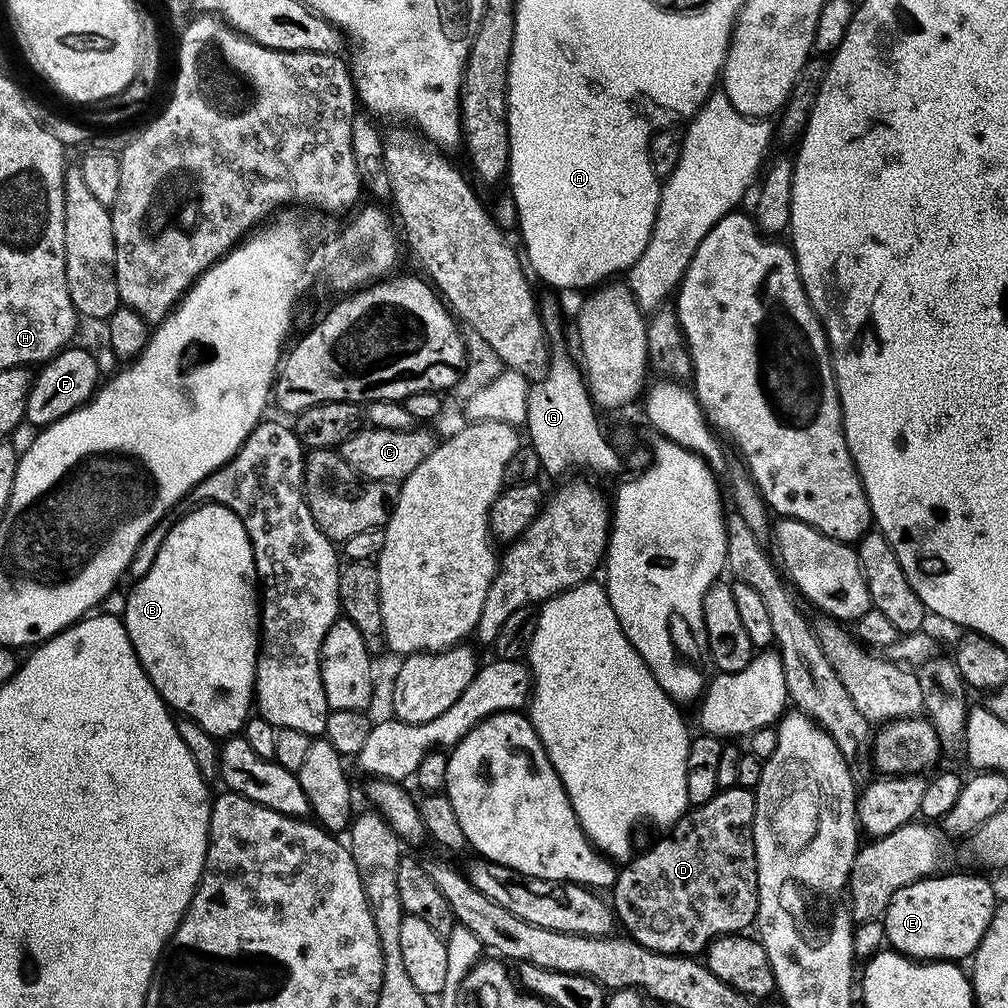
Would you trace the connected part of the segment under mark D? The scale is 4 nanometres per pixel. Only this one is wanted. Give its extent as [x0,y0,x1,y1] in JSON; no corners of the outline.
[610,788,758,956]

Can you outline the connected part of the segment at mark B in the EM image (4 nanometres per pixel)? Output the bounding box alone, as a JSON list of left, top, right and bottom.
[122,502,260,738]

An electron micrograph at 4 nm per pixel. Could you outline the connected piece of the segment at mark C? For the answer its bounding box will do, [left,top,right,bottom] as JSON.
[338,426,438,482]

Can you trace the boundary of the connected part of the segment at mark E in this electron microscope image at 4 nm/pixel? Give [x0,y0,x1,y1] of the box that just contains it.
[882,872,998,962]

